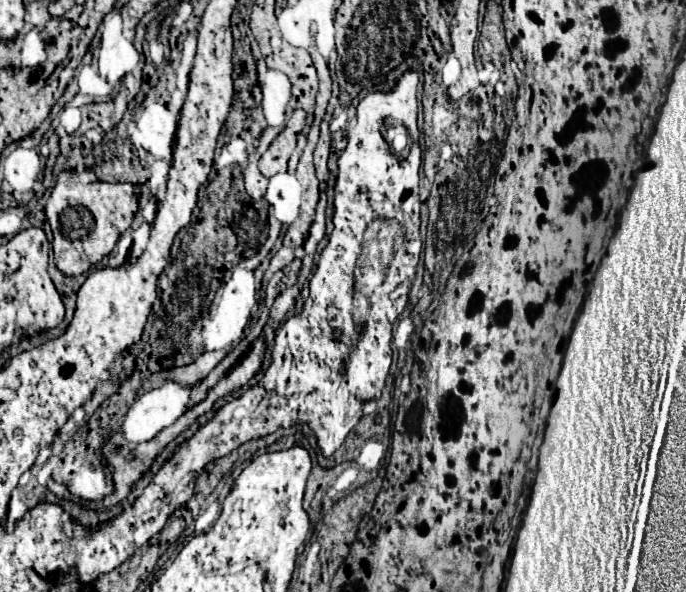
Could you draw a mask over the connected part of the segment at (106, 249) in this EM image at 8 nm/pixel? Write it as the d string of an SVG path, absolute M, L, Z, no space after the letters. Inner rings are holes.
M61 172L45 204L45 214L53 230L53 252L57 268L67 276L87 272L93 264L97 264L113 250L119 236L131 226L135 210L137 194L131 184L83 184L77 174Z

